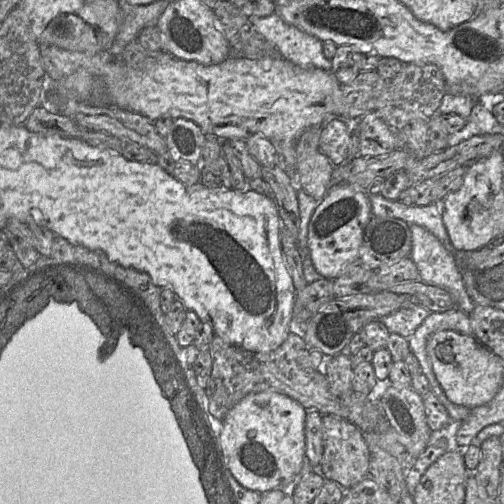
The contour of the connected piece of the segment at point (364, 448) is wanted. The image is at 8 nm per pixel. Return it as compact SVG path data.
M333 414L322 416L323 455L320 469L325 478L347 490L368 477L370 450L364 434L355 424Z

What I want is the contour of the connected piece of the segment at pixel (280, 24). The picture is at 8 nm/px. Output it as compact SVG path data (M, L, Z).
M275 11L267 16L249 16L249 20L255 29L272 45L276 47L280 55L302 69L319 69L331 71L332 62L324 56L323 41L303 30L288 24Z

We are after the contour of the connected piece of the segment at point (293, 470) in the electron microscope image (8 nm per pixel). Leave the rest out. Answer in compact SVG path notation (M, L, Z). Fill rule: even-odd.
M277 391L249 394L227 413L218 439L225 462L239 484L266 493L282 490L301 472L312 472L305 453L306 414L300 403Z

